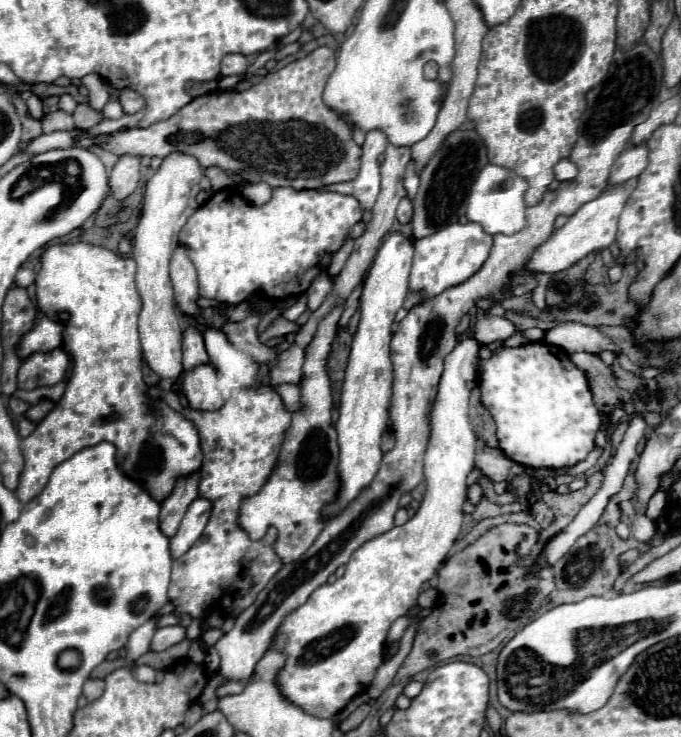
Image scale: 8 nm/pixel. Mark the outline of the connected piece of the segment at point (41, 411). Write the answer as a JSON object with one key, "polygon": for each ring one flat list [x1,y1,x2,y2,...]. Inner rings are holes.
{"polygon":[[39,401,37,405,33,405,33,407,25,413,25,417,27,417,29,421,33,421,33,423,39,423,39,421,45,417,45,413,49,413,49,409,53,409,53,403,51,403,51,401]]}

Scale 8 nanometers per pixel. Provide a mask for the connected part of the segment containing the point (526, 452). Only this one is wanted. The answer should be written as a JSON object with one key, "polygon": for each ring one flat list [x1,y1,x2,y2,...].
{"polygon":[[491,343,493,357,481,361,479,371,479,387,481,401,491,411,497,425,499,449,523,467,547,467,561,469,565,465,575,465,583,461,595,447,595,433,599,431,601,415,593,403,589,383,583,371,579,371,569,355,547,343,529,343,517,349,503,347,501,343]]}

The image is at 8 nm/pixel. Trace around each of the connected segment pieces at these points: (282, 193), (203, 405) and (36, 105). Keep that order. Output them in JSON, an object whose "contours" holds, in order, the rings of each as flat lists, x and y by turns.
{"contours":[[[223,189,223,191,213,193,213,195,189,217,189,221,185,223,185,227,183,227,181,233,179,233,179,243,181,243,183,247,187,247,187,255,189,255,189,259,191,259,191,261,195,263,195,267,197,267,197,273,199,273,199,293,201,293,201,297,215,299,215,301,231,301,231,303,237,303,237,301,247,299,251,293,259,293,259,295,267,295,267,299,285,299,285,297,289,297,289,295,293,295,293,293,295,293,295,295,303,295,303,293,309,289,311,281,313,281,319,273,327,271,331,259,323,259,323,257,325,257,325,255,333,255,335,251,339,251,339,249,343,247,343,243,349,239,351,227,353,227,355,223,359,223,359,221,361,221,361,205,359,205,359,201,357,201,355,197,351,197,351,195,329,193,329,191,327,191,327,193,319,193,319,191,273,189,271,201,265,203,265,205,261,205,261,207,257,207,257,205,251,205,249,201,245,201,245,197,243,197,239,191,235,191,235,189]],[[199,365,191,371,185,373,183,377,183,393,189,401,191,409,201,409,201,411,213,411,221,405,217,405,217,389,215,389,215,367,213,365]],[[31,95,31,97,25,101,25,105,27,105,27,113,29,113,33,119,41,119,41,117,43,117,43,103,41,103,41,99,39,99,37,95]]]}

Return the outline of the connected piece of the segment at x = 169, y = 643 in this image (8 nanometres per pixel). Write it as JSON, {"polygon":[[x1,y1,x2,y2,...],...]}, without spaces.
{"polygon":[[181,625,157,629,151,639,151,651,165,651,183,639,185,639,185,627,181,627]]}

